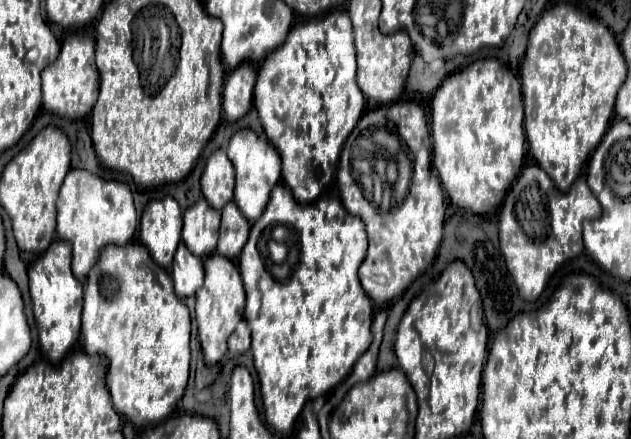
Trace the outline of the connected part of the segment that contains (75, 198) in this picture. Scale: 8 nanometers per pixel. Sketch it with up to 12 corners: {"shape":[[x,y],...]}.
{"shape":[[83,168],[65,176],[57,236],[73,244],[73,274],[133,238],[125,182]]}

